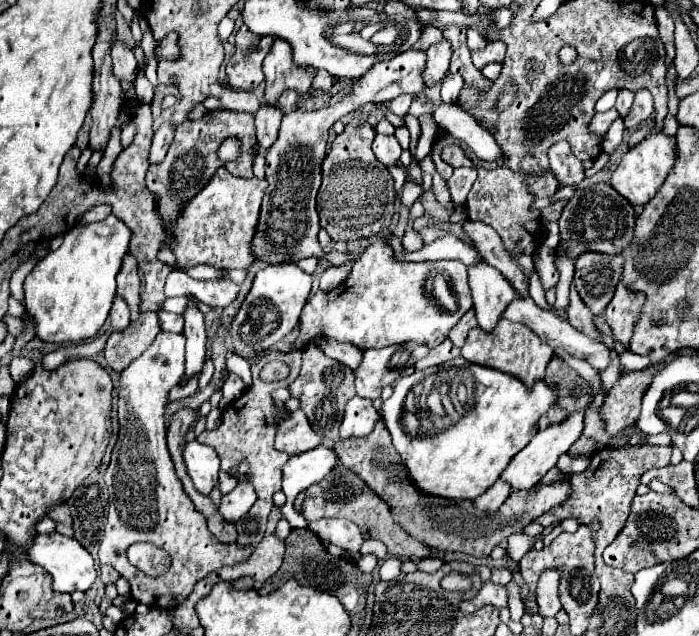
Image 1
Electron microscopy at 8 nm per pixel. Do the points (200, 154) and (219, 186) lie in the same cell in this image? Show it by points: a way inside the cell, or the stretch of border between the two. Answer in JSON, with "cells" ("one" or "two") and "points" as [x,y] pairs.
{"cells":"two","points":[[186,208],[186,205],[189,205],[189,202],[211,181],[211,178],[213,178],[219,168],[225,167],[233,176],[242,179],[254,177]]}

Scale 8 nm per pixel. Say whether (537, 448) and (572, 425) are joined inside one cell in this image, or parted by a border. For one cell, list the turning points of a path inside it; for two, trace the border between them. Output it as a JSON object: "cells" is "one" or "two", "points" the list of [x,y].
{"cells":"one","points":[[554,444]]}

